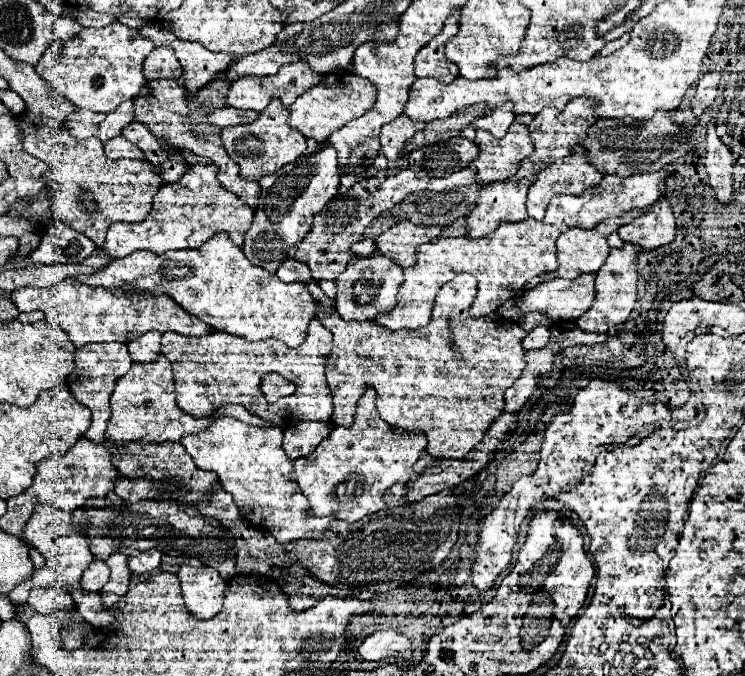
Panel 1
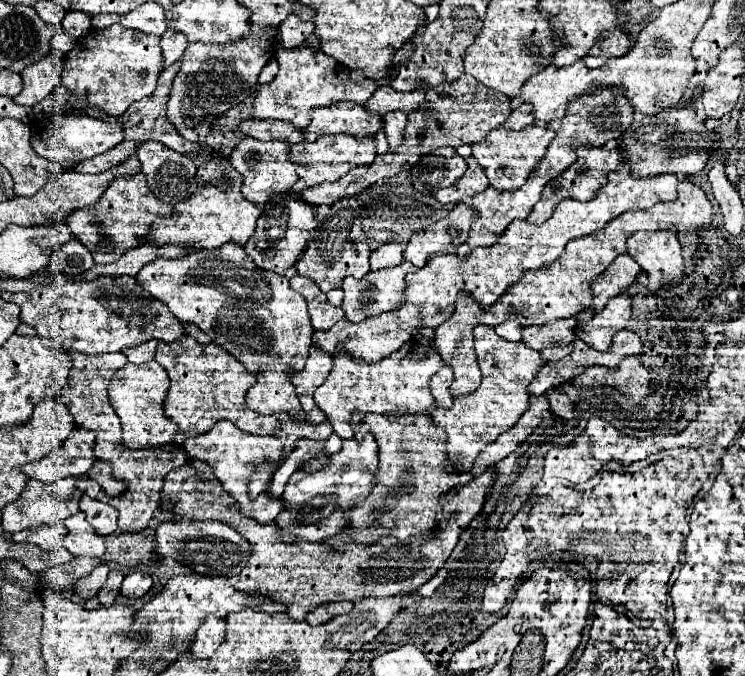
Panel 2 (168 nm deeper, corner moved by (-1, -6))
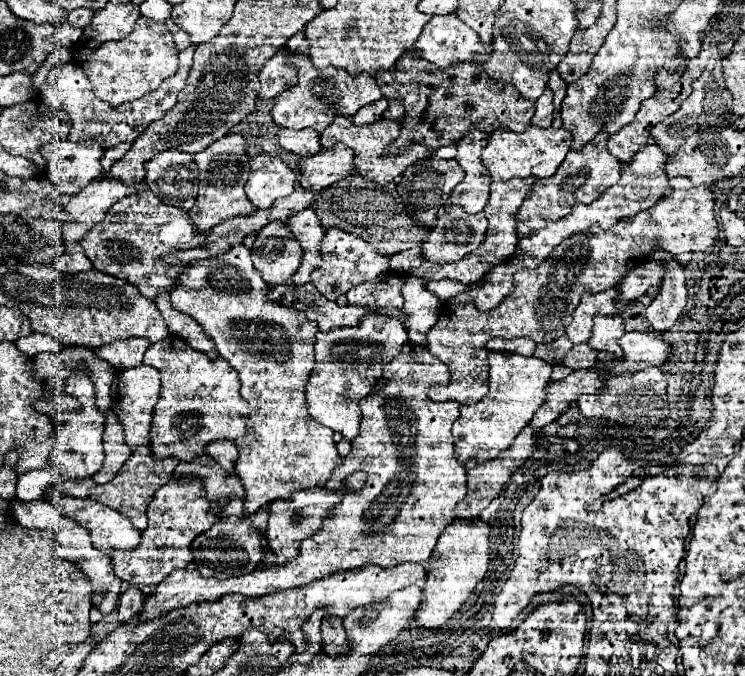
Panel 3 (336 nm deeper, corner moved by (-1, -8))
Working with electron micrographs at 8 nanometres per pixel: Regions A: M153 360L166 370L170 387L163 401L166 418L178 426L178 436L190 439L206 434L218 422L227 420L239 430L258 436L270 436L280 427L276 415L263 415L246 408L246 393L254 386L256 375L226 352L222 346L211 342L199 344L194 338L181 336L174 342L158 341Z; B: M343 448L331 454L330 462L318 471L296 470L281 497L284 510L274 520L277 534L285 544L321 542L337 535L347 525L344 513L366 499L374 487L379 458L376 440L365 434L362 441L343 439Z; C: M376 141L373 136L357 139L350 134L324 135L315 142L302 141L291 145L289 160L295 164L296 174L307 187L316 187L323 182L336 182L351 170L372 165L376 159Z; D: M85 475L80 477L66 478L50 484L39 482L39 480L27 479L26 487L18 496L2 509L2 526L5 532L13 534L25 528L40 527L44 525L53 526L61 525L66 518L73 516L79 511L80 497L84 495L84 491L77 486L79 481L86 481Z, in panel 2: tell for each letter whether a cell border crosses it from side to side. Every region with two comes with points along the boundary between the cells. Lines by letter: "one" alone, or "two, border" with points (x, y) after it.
A: one
B: one
C: one
D: one

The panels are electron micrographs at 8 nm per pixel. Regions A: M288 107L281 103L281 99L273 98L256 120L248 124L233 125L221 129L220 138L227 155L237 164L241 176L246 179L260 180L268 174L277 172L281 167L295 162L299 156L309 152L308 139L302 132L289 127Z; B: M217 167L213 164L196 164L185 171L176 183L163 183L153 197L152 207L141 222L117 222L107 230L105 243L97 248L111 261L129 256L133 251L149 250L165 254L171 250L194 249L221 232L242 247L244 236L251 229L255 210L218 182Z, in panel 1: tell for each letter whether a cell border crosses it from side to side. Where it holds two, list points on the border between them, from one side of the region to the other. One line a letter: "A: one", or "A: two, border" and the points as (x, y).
A: one
B: one

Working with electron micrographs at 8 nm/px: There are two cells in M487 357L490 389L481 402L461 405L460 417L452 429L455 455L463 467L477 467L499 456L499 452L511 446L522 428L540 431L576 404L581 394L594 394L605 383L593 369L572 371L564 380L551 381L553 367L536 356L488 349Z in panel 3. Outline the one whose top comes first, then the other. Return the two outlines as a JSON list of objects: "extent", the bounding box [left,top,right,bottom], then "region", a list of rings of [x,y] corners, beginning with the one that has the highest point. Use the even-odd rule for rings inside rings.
[{"extent":[453,349,553,467],"region":[[[488,349],[489,390],[475,405],[461,405],[460,417],[453,425],[455,455],[463,467],[477,467],[499,456],[510,447],[526,423],[542,406],[545,386],[551,382],[553,367],[536,356]]]},{"extent":[526,369,605,431],"region":[[[593,369],[572,371],[564,380],[551,381],[545,386],[542,406],[531,416],[526,427],[540,431],[576,404],[581,394],[594,394],[604,383],[605,379]]]}]

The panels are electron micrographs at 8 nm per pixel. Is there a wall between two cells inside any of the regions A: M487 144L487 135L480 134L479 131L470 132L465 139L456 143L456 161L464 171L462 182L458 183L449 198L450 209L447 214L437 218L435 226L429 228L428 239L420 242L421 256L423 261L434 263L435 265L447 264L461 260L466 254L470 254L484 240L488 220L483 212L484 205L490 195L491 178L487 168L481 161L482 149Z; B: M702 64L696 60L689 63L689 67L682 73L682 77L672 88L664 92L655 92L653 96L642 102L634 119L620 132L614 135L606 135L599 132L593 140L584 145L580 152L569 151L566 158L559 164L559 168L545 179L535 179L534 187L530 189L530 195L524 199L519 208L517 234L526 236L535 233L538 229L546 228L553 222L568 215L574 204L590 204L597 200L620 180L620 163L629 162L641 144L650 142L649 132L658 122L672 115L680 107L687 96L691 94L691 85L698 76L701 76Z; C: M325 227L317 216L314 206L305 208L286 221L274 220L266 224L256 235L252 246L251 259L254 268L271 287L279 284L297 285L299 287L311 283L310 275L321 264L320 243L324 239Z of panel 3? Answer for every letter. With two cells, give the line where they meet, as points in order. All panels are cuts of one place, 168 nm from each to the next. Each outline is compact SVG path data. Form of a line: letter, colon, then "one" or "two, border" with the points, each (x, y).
A: two, border (450, 206), (455, 204), (469, 212), (482, 211)
B: two, border (609, 135), (606, 143), (607, 147), (620, 162)
C: two, border (284, 221), (302, 251), (301, 260), (297, 269), (290, 276), (290, 281)

